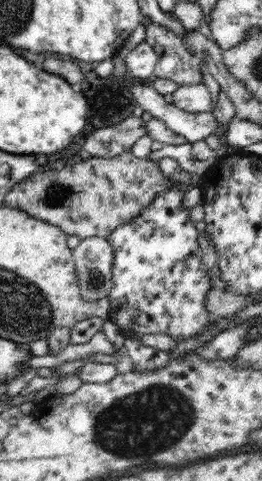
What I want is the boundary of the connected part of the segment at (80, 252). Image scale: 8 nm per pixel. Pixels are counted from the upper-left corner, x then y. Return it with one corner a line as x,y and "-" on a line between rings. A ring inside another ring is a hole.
88,237
73,248
76,275
84,299
101,299
111,287
112,245
106,237

